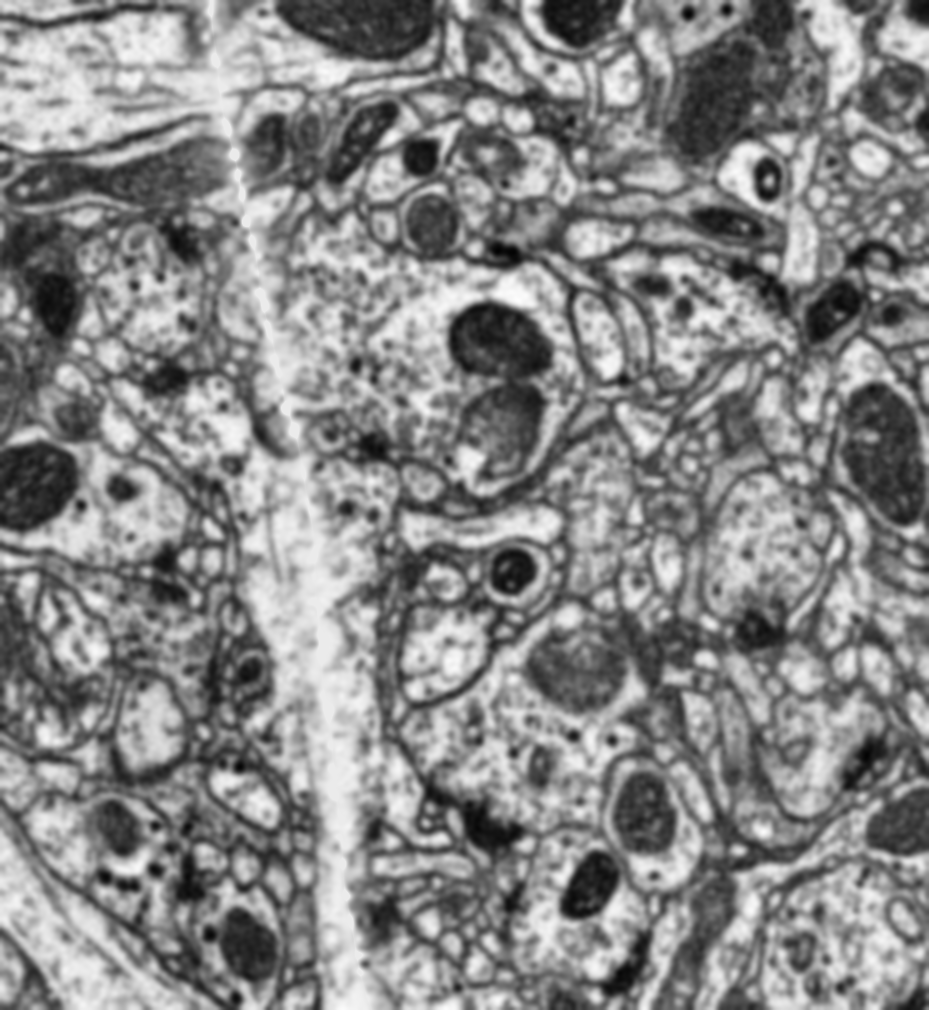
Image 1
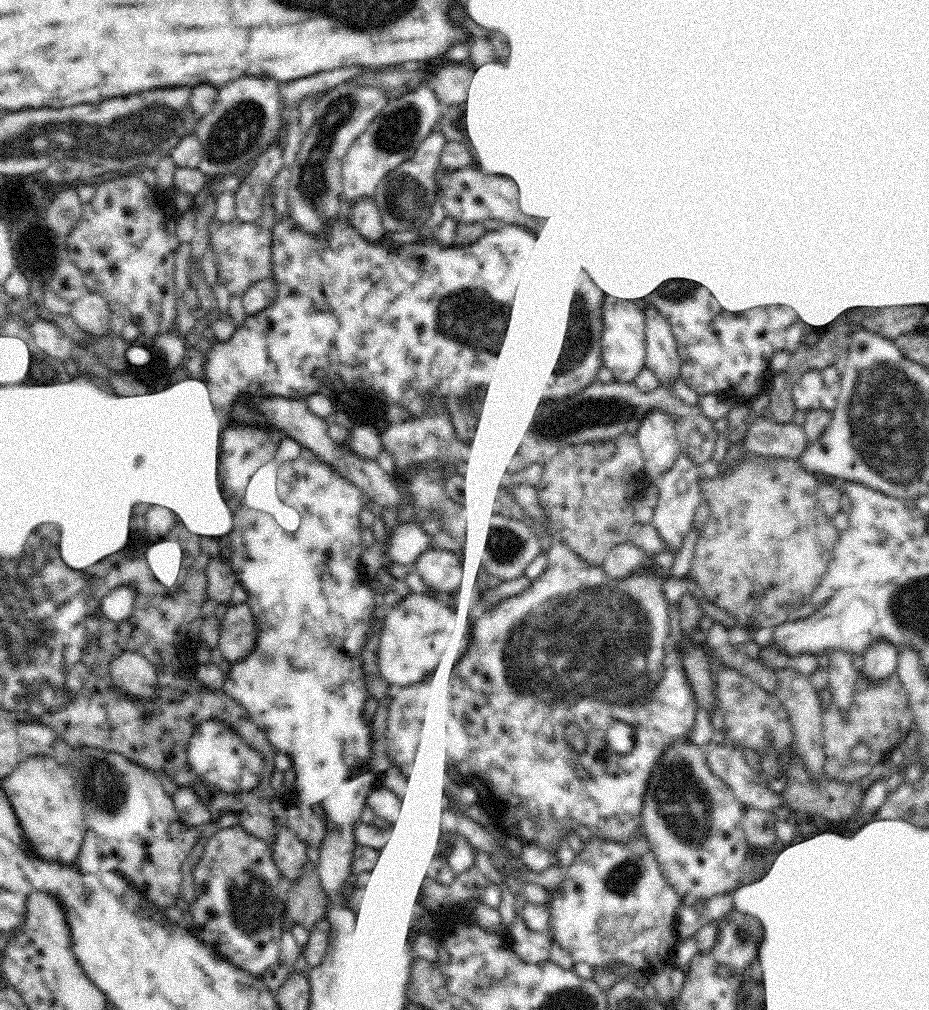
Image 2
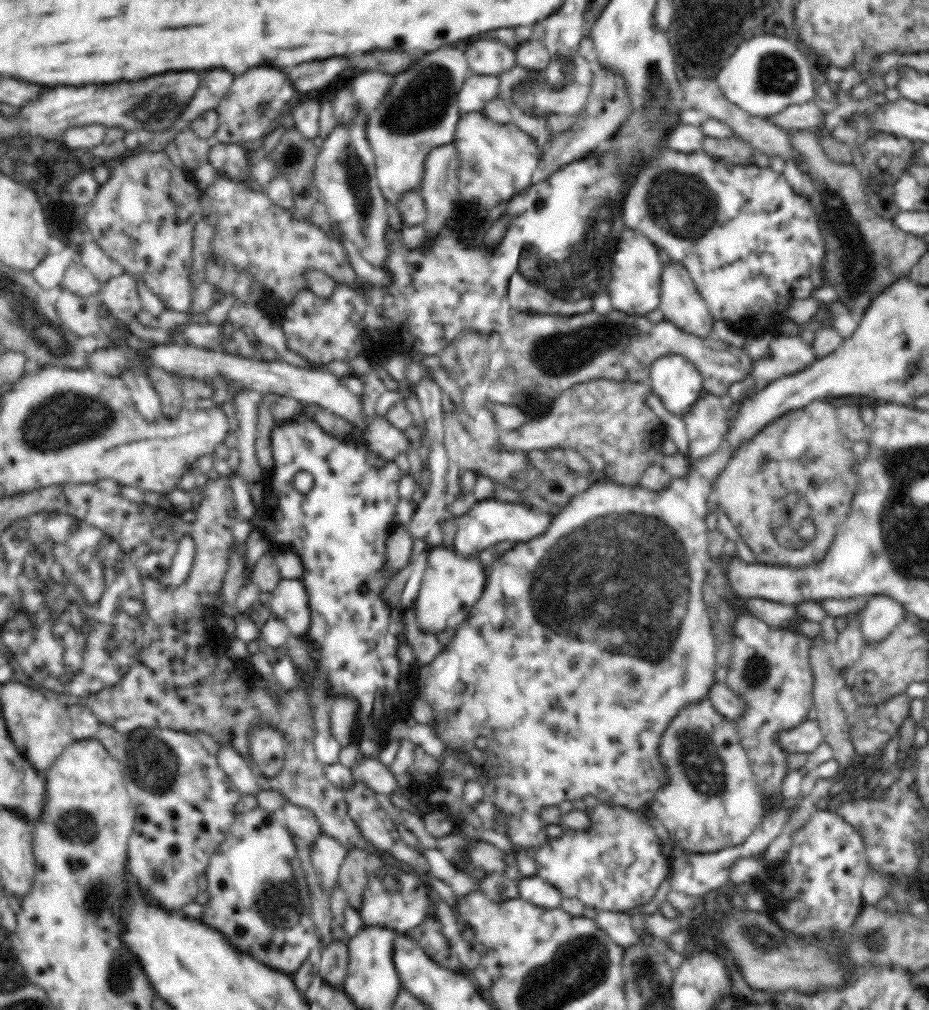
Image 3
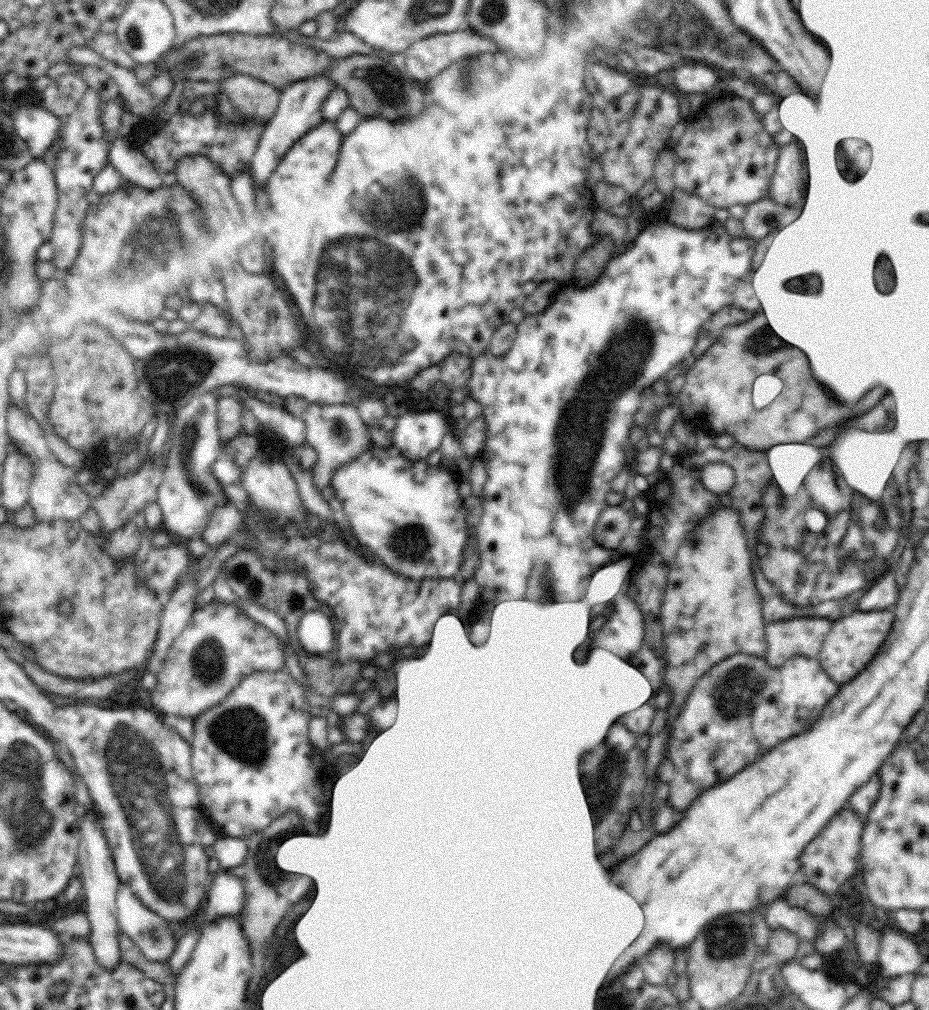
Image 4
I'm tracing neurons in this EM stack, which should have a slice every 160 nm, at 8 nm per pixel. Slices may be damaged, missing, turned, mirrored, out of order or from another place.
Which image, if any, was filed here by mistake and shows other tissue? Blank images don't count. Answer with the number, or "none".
none

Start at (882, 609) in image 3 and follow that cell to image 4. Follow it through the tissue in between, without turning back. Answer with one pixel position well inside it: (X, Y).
(17, 470)

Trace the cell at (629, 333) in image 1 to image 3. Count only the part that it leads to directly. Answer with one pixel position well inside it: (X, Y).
(682, 305)

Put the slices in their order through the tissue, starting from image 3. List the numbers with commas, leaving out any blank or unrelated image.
3, 2, 1, 4

